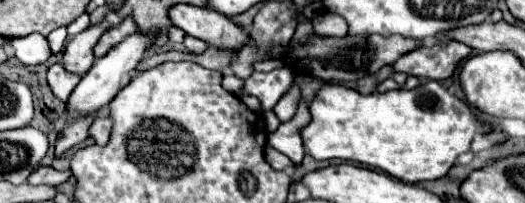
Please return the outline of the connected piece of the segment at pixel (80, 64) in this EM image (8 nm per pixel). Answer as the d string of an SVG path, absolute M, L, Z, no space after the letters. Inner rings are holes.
M101 21L89 29L85 29L83 33L79 33L77 37L73 37L69 41L69 45L65 47L63 53L63 67L69 73L77 73L77 75L85 75L91 65L93 65L93 45L97 43L97 39L101 37L101 33L107 29L107 21Z

